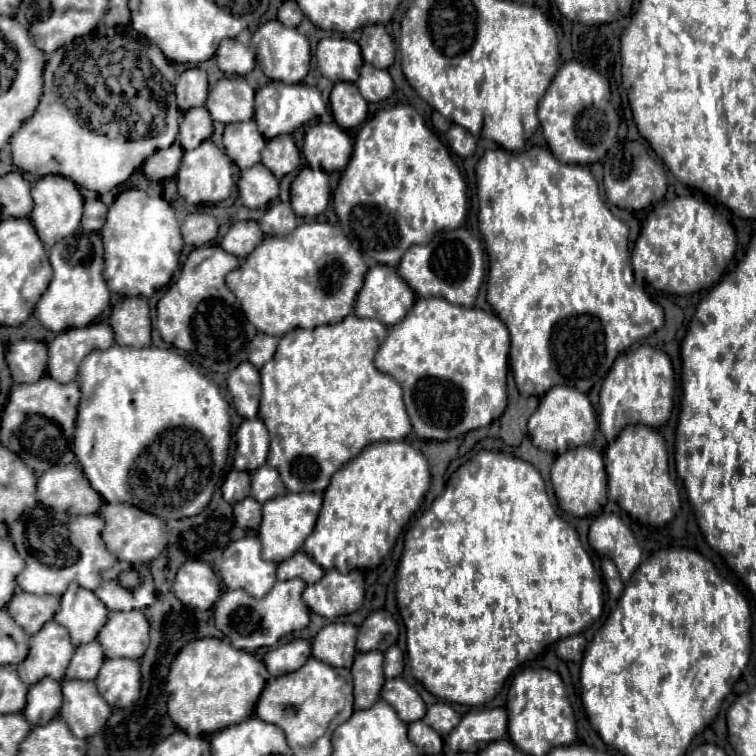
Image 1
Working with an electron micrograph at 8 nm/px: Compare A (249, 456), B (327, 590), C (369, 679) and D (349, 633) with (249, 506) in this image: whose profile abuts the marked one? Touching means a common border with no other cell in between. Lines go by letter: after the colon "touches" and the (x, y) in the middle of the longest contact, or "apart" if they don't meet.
A: apart
B: apart
C: apart
D: apart

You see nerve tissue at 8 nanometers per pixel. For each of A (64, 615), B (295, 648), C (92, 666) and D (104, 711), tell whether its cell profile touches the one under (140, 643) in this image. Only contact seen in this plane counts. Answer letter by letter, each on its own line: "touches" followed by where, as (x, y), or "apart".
A: touches (102, 626)
B: apart
C: touches (102, 648)
D: apart

